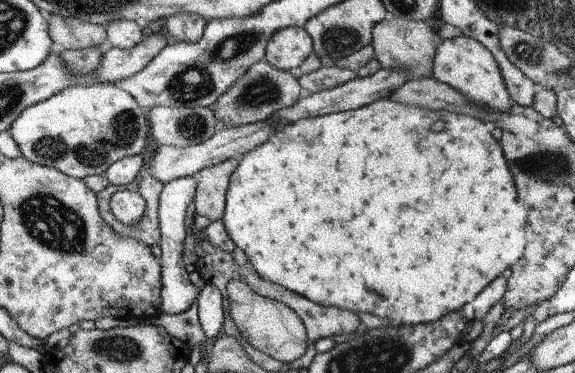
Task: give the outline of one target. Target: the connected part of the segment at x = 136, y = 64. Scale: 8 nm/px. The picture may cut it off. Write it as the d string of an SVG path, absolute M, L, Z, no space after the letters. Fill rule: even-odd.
M152 33L130 48L107 46L97 71L94 71L98 73L98 79L95 81L99 84L112 84L134 76L167 45L167 37Z

